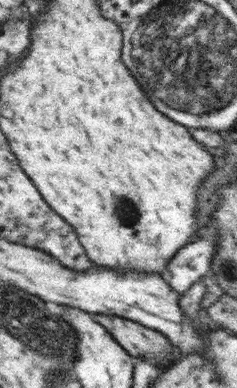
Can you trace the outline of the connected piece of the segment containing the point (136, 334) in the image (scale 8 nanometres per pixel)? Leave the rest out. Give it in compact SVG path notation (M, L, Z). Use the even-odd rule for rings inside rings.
M95 314L92 317L132 357L152 361L164 368L178 359L179 353L161 332L121 316Z

